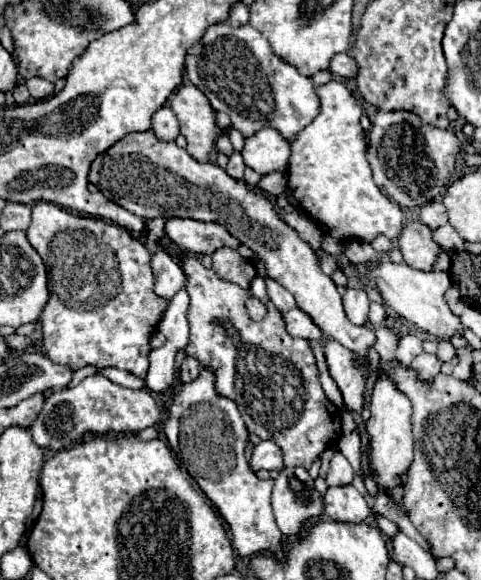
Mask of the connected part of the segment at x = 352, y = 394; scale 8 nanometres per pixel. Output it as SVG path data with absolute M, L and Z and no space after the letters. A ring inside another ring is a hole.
M330 338L324 342L322 350L324 350L326 364L328 364L328 372L338 384L346 408L350 412L362 412L368 368L356 368L352 364L354 362L352 352Z

